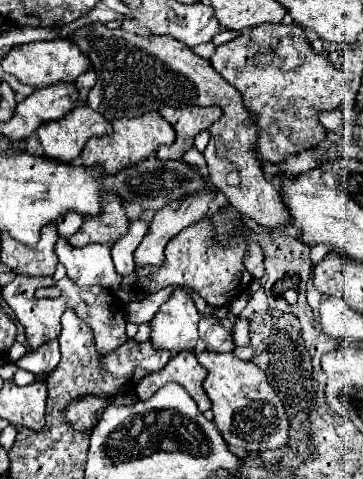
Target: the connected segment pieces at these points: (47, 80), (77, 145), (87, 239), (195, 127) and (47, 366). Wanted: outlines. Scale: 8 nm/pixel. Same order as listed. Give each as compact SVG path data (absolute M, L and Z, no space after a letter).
M59 38L59 40L45 40L45 42L29 42L29 44L19 44L13 46L9 50L9 54L3 58L1 62L3 70L7 74L13 74L19 82L31 86L31 88L43 88L55 82L75 82L79 74L87 72L91 62L87 60L87 56L83 56L83 52L77 48L77 44L73 44L67 38Z
M85 106L37 128L43 154L59 162L73 162L89 138L105 136L107 132L111 132L111 124L99 112Z
M107 196L103 204L103 216L99 220L85 220L83 228L75 236L71 236L69 244L75 248L83 248L89 244L107 244L113 246L121 236L129 232L129 218L121 200L115 196Z
M163 106L159 110L159 114L171 122L173 130L177 132L177 140L171 146L159 146L157 148L157 156L167 160L181 160L183 154L193 146L195 136L201 130L207 130L215 120L221 118L221 108L219 106L209 106L209 108L201 108L201 106L183 106L183 108L171 108L171 106Z
M51 340L51 344L43 344L43 348L27 352L23 358L19 358L17 366L39 376L43 372L53 372L53 368L59 364L59 358L59 344L57 340Z

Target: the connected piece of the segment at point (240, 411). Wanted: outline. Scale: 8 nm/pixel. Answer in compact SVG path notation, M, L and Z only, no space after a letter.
M203 350L197 354L197 360L209 372L203 388L213 402L213 422L229 446L243 452L265 452L279 450L289 444L289 418L285 414L285 406L261 368L253 362L239 360L233 352L215 354Z

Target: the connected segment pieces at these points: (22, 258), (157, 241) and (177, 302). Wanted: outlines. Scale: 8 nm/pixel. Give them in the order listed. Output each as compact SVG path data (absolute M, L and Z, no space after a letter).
M49 224L43 228L43 236L35 248L23 248L17 240L11 240L5 232L1 234L1 264L9 266L15 274L27 276L53 276L59 264L55 256L57 226Z
M209 194L191 196L191 200L179 200L179 204L169 204L167 208L155 212L149 230L137 250L133 252L135 266L159 266L163 264L163 248L171 236L181 232L183 228L205 218L209 210Z
M177 290L155 314L149 322L151 326L151 344L155 348L169 350L177 354L181 350L193 350L199 334L197 334L199 312L189 298L187 292Z

